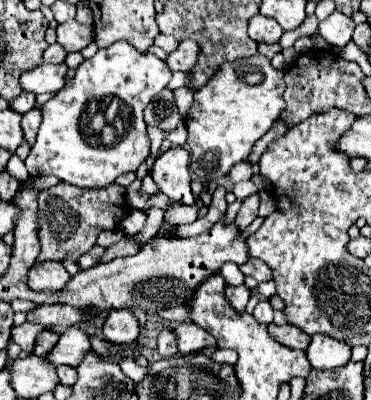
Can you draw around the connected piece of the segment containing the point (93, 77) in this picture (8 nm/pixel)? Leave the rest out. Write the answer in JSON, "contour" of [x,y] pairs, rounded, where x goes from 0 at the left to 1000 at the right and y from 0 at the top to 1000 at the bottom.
{"contour":[[[321,100],[294,120],[261,125],[261,135],[240,150],[224,150],[202,175],[202,190],[181,205],[159,235],[127,250],[111,265],[116,305],[100,335],[94,370],[84,370],[67,415],[84,440],[100,435],[143,435],[170,455],[186,455],[218,475],[283,470],[315,450],[315,440],[369,425],[369,415],[402,390],[402,340],[396,310],[385,300],[391,265],[423,240],[461,200],[466,180],[450,155],[402,135],[353,120],[342,105]]]}

